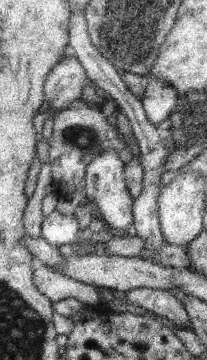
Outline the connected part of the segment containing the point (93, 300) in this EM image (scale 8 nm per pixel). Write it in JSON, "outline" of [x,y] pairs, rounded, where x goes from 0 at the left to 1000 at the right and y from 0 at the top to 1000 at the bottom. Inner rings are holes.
{"outline":[[[222,733],[179,739],[164,772],[174,797],[251,836],[367,828],[435,847],[473,847],[498,836],[473,797],[348,775]]]}

